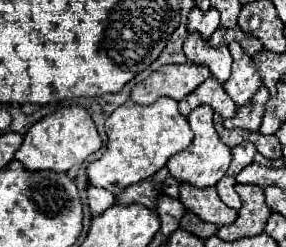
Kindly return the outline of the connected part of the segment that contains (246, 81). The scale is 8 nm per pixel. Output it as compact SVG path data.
M230 43L228 47L234 63L232 63L232 75L226 81L224 91L238 107L244 107L254 97L256 89L262 85L260 75L252 63L252 57L248 57L238 43Z

